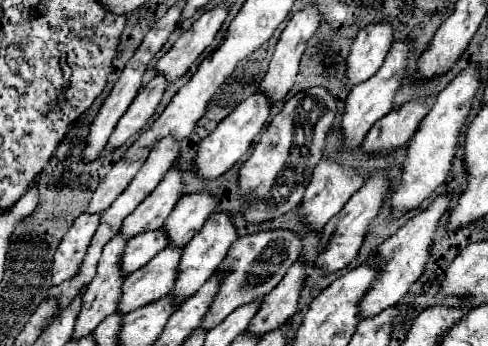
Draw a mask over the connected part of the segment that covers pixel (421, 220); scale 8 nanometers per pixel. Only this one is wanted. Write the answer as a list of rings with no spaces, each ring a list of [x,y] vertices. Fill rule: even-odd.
[[[441,194],[439,198],[433,200],[433,204],[425,210],[413,216],[403,228],[399,228],[397,234],[393,234],[389,240],[385,240],[377,248],[377,258],[381,258],[381,266],[385,266],[385,274],[373,282],[373,290],[365,294],[365,302],[361,302],[361,320],[373,318],[381,314],[385,308],[393,306],[401,296],[407,294],[407,290],[419,280],[419,276],[425,270],[425,264],[429,260],[429,248],[431,248],[431,238],[433,232],[437,230],[439,218],[447,212],[449,206],[449,194]]]

